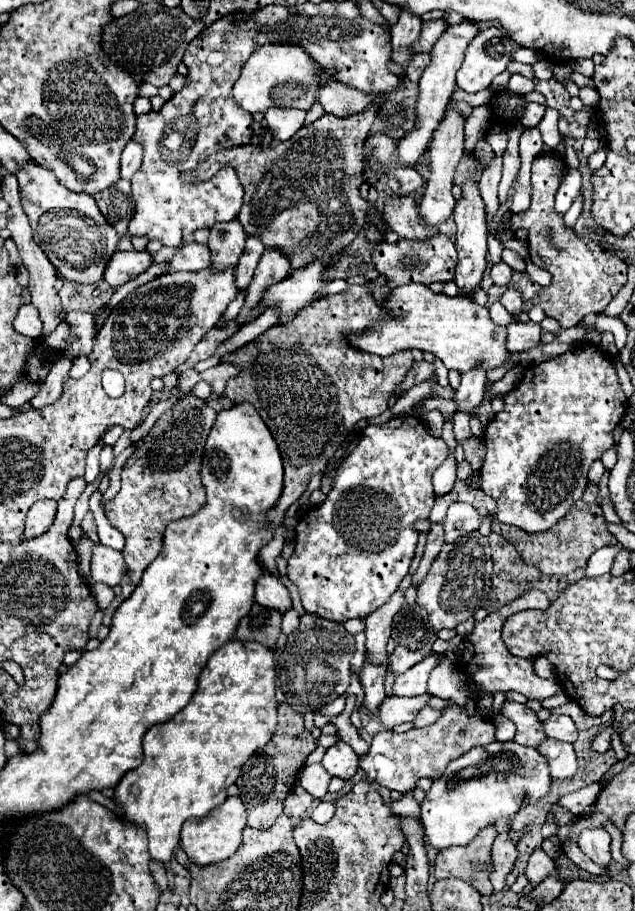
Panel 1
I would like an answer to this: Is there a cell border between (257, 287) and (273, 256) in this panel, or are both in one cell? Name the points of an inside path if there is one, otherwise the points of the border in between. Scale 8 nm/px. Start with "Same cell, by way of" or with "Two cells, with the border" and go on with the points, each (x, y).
Same cell, by way of (266, 272)

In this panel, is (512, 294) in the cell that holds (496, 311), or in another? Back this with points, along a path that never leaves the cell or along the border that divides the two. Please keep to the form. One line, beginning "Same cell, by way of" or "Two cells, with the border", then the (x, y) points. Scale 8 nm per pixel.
Two cells, with the border (500, 302), (506, 309), (508, 309), (509, 314), (512, 314), (513, 318), (517, 319)

